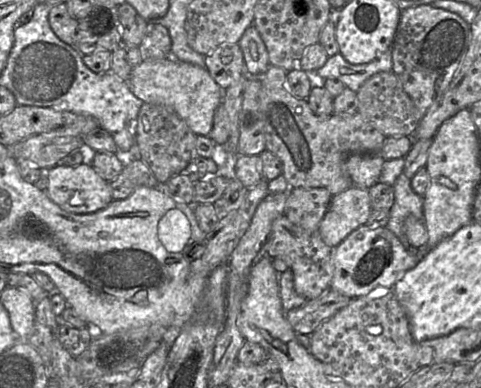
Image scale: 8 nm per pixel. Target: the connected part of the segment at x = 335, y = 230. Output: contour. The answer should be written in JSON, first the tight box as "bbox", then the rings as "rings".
{"bbox":[319,186,372,247],"rings":[[[351,186],[334,195],[319,225],[319,234],[329,247],[336,247],[351,232],[366,225],[372,211],[368,189]]]}

